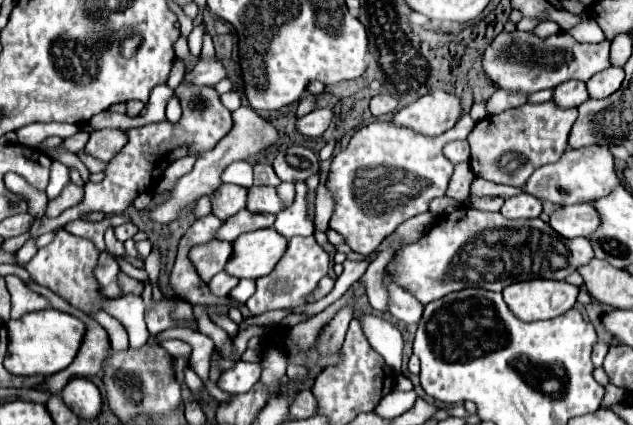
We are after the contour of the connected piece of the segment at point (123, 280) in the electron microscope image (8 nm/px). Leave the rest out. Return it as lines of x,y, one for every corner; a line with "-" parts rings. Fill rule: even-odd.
124,272
118,274
118,286
120,286
120,290
122,290
122,296
126,296
126,294
136,294
136,296
140,296
142,290
144,290
144,282
138,282
138,280
130,278
130,276
124,274

